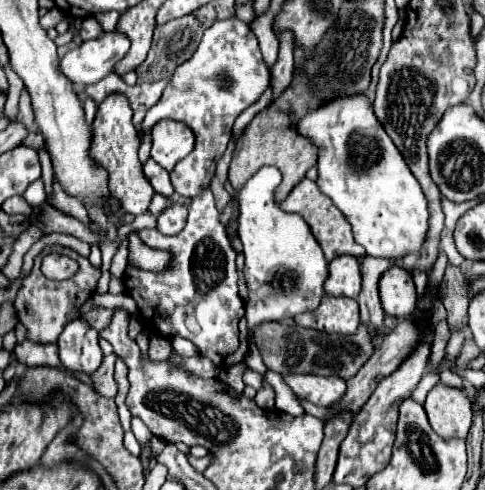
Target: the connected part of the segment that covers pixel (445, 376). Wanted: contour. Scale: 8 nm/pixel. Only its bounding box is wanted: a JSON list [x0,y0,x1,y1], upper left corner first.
[440,370,464,390]

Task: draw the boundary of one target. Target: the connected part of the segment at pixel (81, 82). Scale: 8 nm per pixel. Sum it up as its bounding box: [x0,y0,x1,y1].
[60,32,130,86]

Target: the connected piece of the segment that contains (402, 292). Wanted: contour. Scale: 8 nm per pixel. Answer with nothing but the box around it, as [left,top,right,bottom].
[378,266,418,318]

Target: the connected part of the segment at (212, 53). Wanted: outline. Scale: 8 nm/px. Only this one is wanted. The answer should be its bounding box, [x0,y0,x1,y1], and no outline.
[142,16,270,200]

